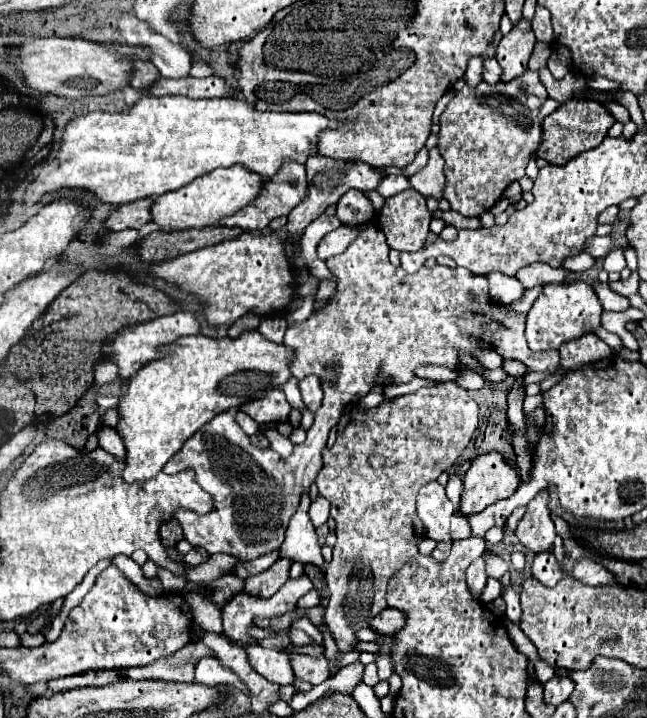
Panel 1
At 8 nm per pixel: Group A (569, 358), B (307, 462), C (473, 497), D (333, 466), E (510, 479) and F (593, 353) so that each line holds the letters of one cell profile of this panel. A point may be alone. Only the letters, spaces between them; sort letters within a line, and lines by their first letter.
A F
B
C E
D

